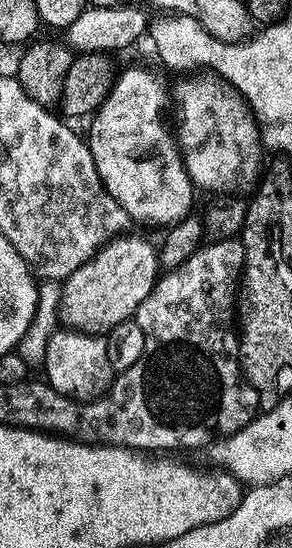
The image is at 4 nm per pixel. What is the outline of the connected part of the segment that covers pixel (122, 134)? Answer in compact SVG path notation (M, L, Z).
M132 66L120 75L116 74L109 92L101 102L99 110L91 115L92 127L86 133L90 156L94 160L99 185L115 200L121 211L125 210L136 222L154 222L167 228L174 222L182 222L189 217L194 187L184 167L184 158L180 155L180 144L175 133L164 127L164 105L168 94L164 86L148 70Z

